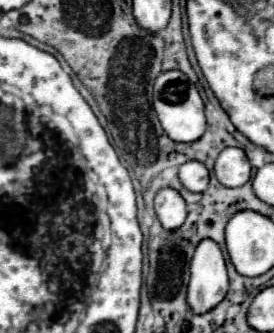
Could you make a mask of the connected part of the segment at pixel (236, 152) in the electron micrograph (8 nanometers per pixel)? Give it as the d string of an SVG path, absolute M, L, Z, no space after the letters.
M226 147L214 167L216 179L226 187L240 187L250 179L250 161L238 147Z

